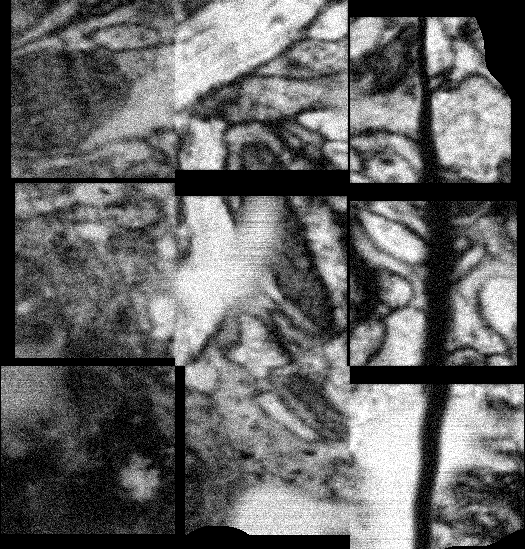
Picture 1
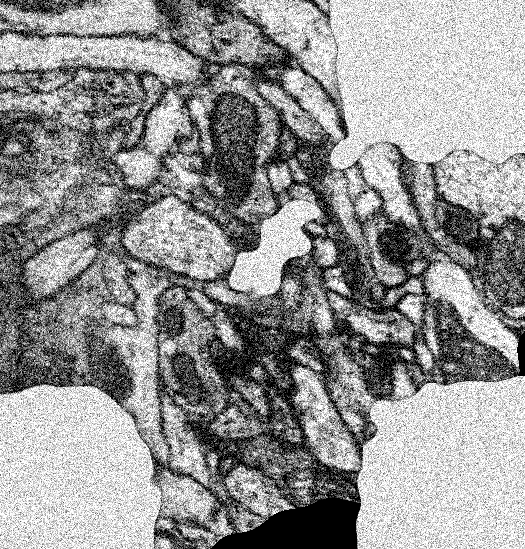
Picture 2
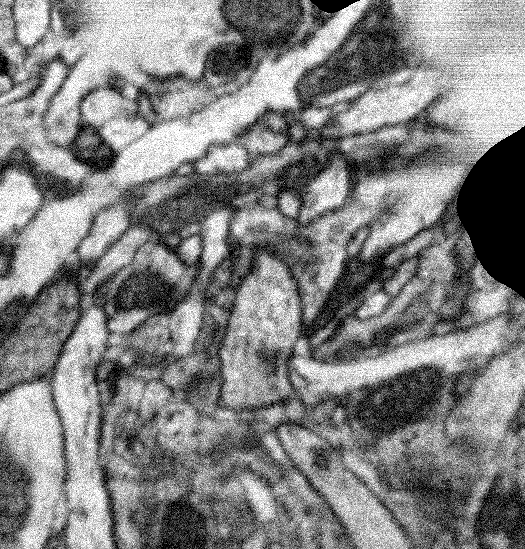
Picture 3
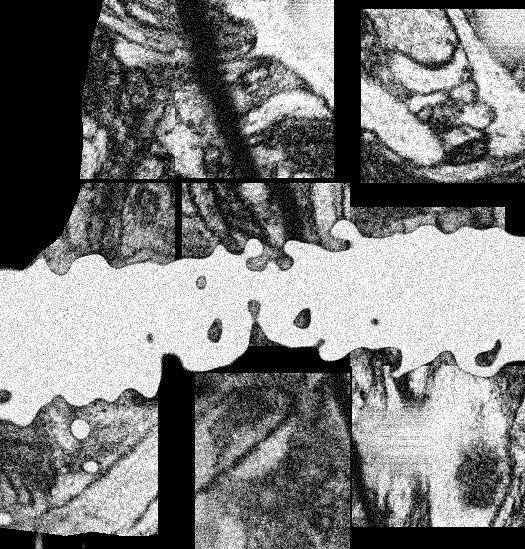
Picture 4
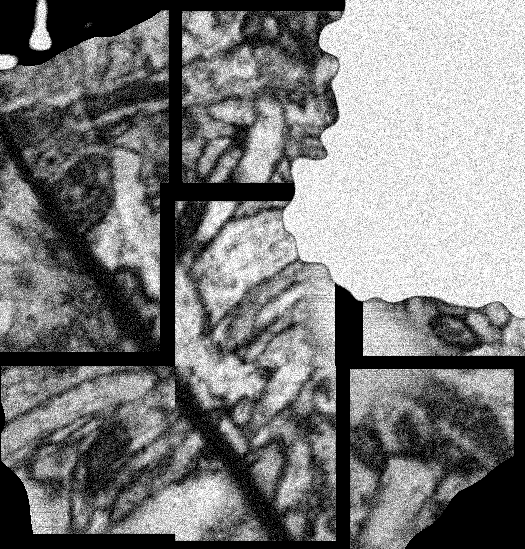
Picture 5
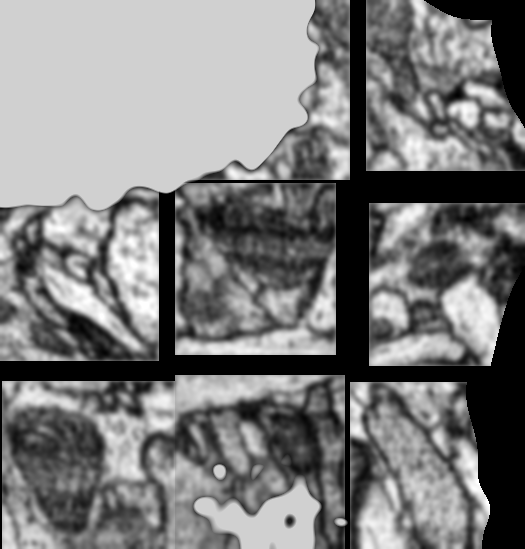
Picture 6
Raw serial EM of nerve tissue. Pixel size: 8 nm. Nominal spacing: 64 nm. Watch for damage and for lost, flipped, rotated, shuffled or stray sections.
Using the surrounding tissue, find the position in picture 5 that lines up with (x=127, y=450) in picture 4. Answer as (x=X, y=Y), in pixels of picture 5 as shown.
(x=4, y=215)

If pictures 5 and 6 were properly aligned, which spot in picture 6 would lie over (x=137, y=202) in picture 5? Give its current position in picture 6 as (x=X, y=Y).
(x=105, y=403)

